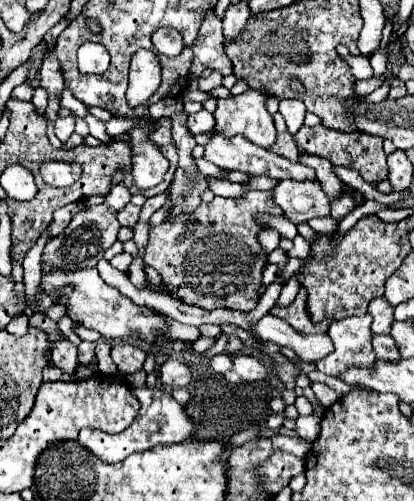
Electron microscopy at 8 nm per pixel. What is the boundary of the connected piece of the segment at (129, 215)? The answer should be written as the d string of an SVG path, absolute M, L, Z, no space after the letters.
M125 205L121 211L119 211L119 223L123 225L123 227L135 227L137 223L139 223L139 207L135 207L135 205Z

